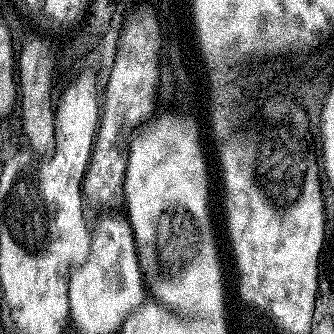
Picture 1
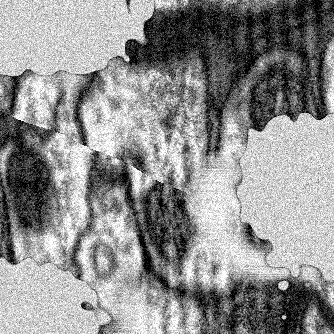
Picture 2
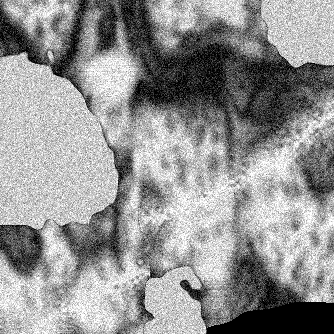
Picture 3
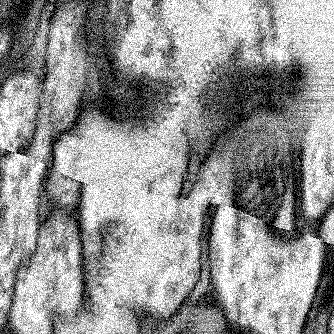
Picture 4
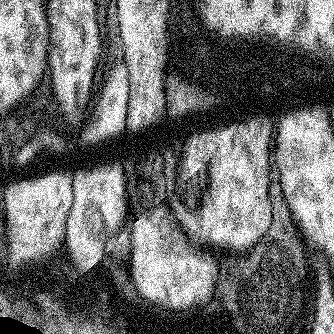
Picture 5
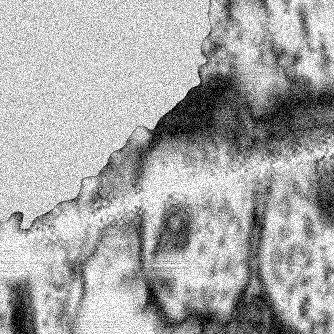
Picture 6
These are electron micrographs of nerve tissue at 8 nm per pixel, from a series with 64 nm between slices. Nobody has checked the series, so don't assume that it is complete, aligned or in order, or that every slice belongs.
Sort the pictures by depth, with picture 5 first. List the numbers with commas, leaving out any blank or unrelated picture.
5, 2, 4, 1, 3, 6

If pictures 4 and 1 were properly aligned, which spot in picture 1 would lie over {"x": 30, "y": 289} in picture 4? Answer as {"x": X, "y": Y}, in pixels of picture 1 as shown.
{"x": 88, "y": 276}

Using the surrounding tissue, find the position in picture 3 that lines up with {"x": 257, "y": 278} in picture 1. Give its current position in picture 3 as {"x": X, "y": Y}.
{"x": 297, "y": 254}

